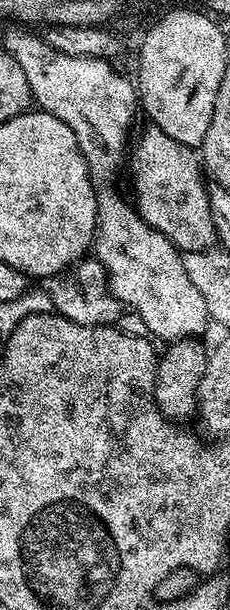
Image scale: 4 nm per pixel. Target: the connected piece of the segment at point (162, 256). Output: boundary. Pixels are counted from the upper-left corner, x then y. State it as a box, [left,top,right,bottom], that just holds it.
[93,189,211,344]

